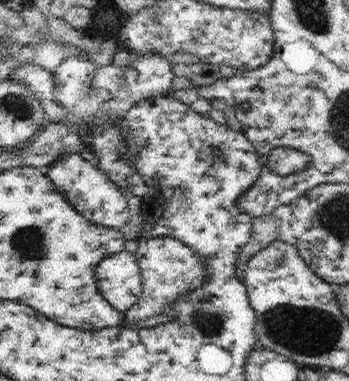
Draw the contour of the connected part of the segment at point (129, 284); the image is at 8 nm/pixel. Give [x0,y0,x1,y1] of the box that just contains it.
[94,247,143,313]

